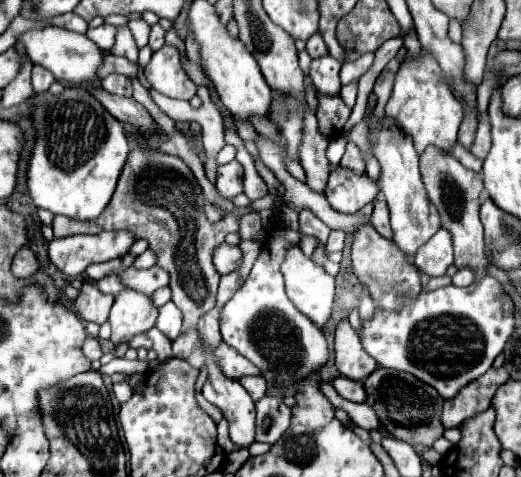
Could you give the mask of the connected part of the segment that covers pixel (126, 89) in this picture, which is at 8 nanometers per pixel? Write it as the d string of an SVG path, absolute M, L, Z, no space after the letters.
M112 73L108 75L104 81L102 81L102 87L108 91L108 93L114 93L114 95L122 95L122 97L132 97L132 83L126 75L118 75L118 73Z

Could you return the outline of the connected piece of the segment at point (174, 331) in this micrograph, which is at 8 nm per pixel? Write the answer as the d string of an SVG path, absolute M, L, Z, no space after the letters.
M168 301L164 307L160 307L160 315L158 315L156 327L170 341L174 341L180 335L180 331L182 331L182 315L180 315L180 309L172 301Z

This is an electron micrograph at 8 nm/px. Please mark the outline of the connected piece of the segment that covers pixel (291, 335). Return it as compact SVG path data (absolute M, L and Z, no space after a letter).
M270 235L248 279L224 305L220 315L222 341L252 361L268 383L282 385L294 385L296 379L308 377L328 361L326 337L306 315L296 311L284 293L284 277L280 273L280 265L292 247L298 247L298 243Z

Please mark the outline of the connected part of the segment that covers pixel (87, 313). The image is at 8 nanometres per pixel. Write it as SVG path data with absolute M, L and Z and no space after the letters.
M88 283L82 285L82 291L74 301L78 315L84 321L94 321L98 325L102 325L108 319L112 303L114 303L114 295L100 293L94 285L88 285Z

